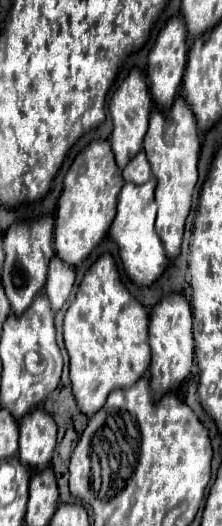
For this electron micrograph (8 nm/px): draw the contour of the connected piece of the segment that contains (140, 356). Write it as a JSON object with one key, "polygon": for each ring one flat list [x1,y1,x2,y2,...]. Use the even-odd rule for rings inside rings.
{"polygon":[[102,254,86,272,82,284,78,286,74,304,68,308,64,316,64,342,70,356,70,382,74,390,74,398,78,402,78,408,92,416,96,414,104,402,106,396,114,388,128,388,138,378,142,378,150,364,150,346,148,346,148,312,146,308,128,292,124,286,118,266,114,262,112,254]]}

